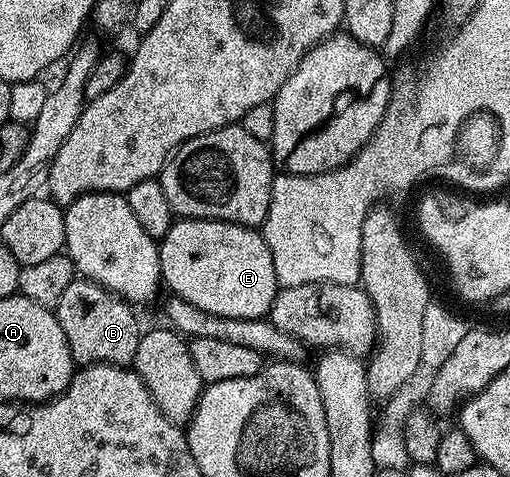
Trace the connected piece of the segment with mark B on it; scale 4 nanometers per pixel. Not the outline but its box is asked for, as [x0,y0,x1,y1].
[53,277,141,367]

